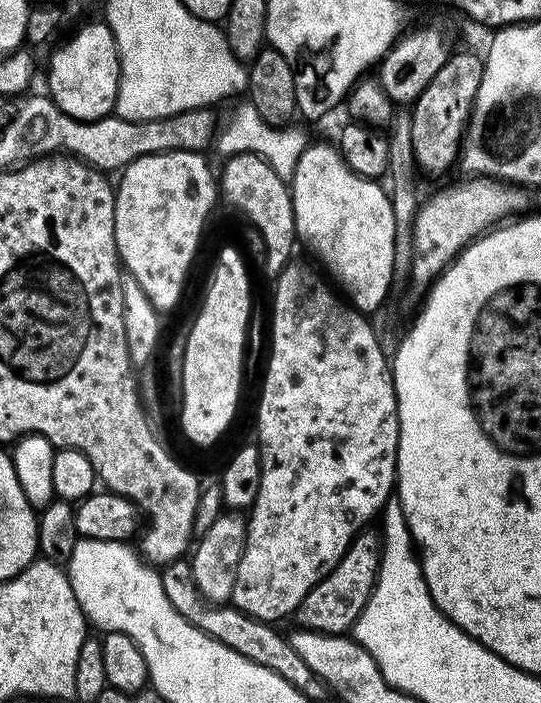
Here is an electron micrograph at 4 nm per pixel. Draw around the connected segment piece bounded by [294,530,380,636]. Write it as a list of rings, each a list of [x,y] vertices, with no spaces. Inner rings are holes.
[[[361,530],[352,538],[352,545],[342,554],[337,564],[332,565],[316,581],[316,585],[302,598],[294,613],[301,629],[322,632],[328,636],[344,636],[353,631],[360,612],[368,601],[368,595],[376,584],[376,573],[380,570],[379,531]]]

